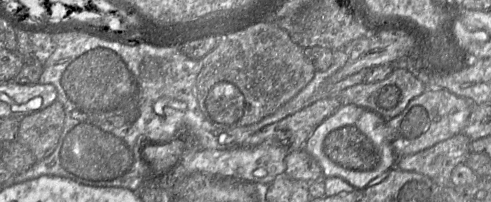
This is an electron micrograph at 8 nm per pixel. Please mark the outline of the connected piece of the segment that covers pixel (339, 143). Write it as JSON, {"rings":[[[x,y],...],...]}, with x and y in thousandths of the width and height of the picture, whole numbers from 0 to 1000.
{"rings":[[[725,619],[674,649],[660,693],[658,743],[674,797],[705,837],[756,847],[776,807],[772,733]]]}

